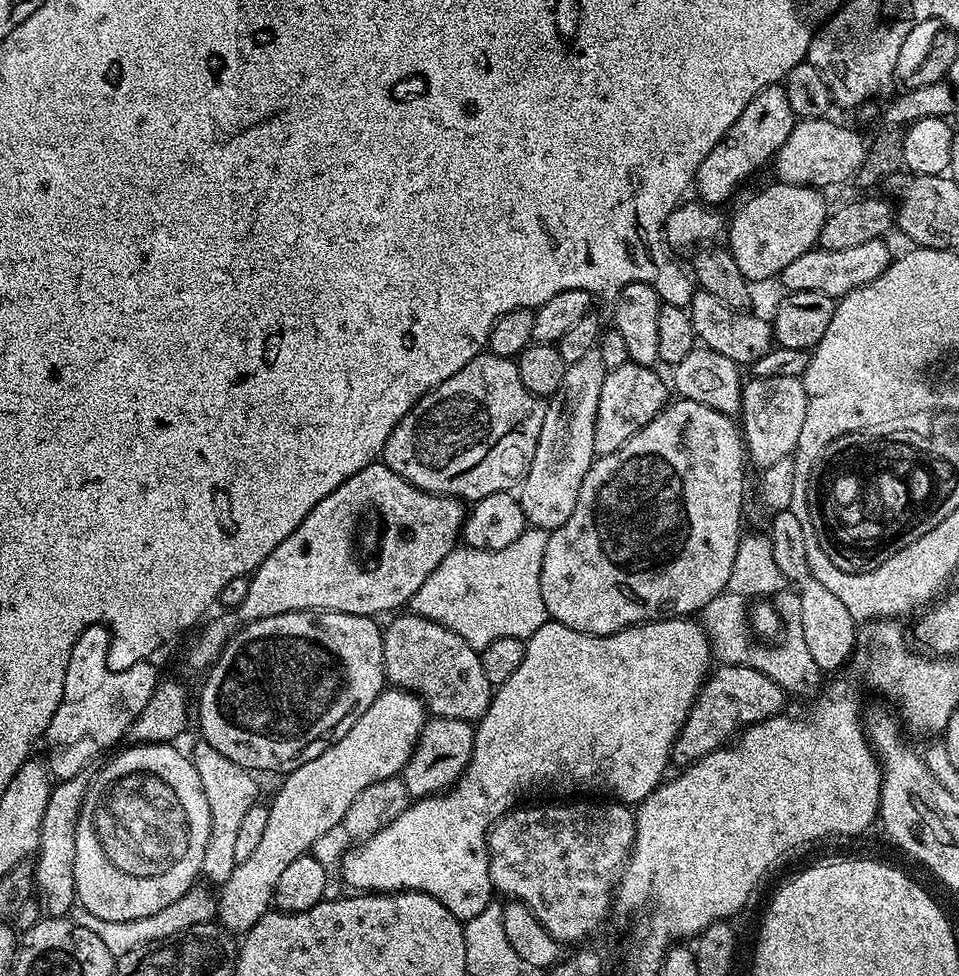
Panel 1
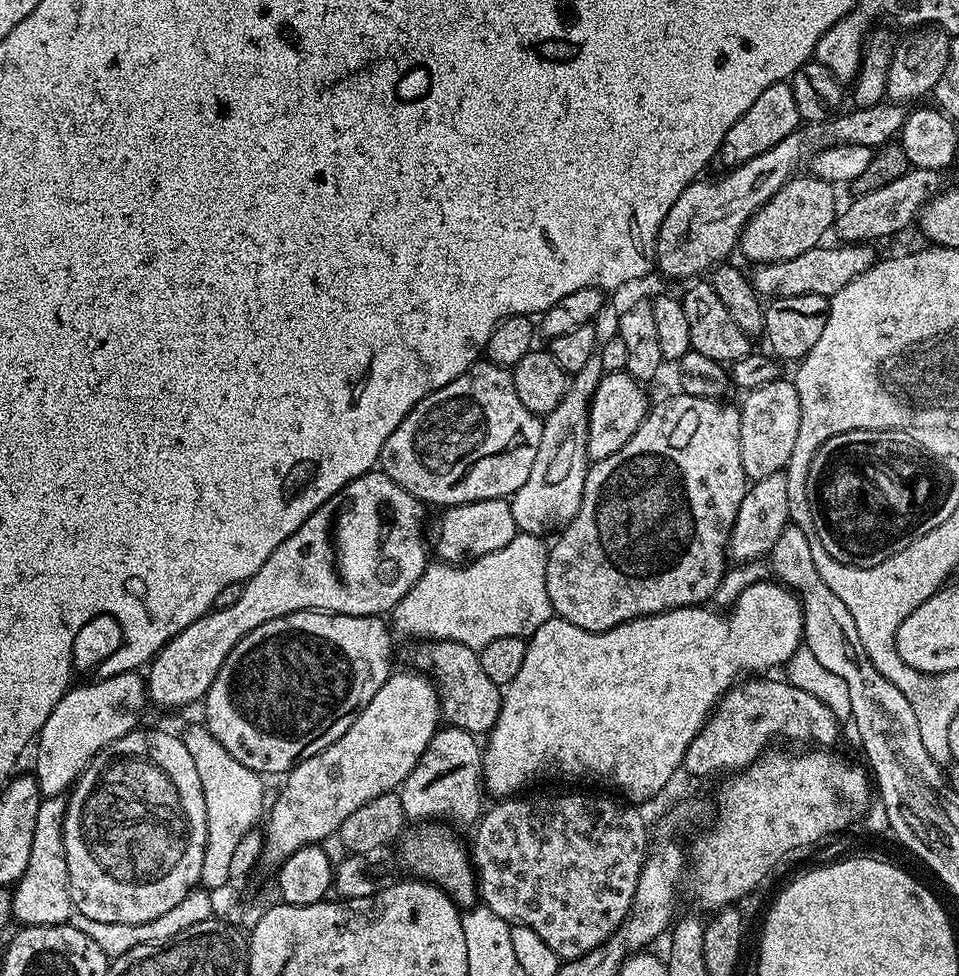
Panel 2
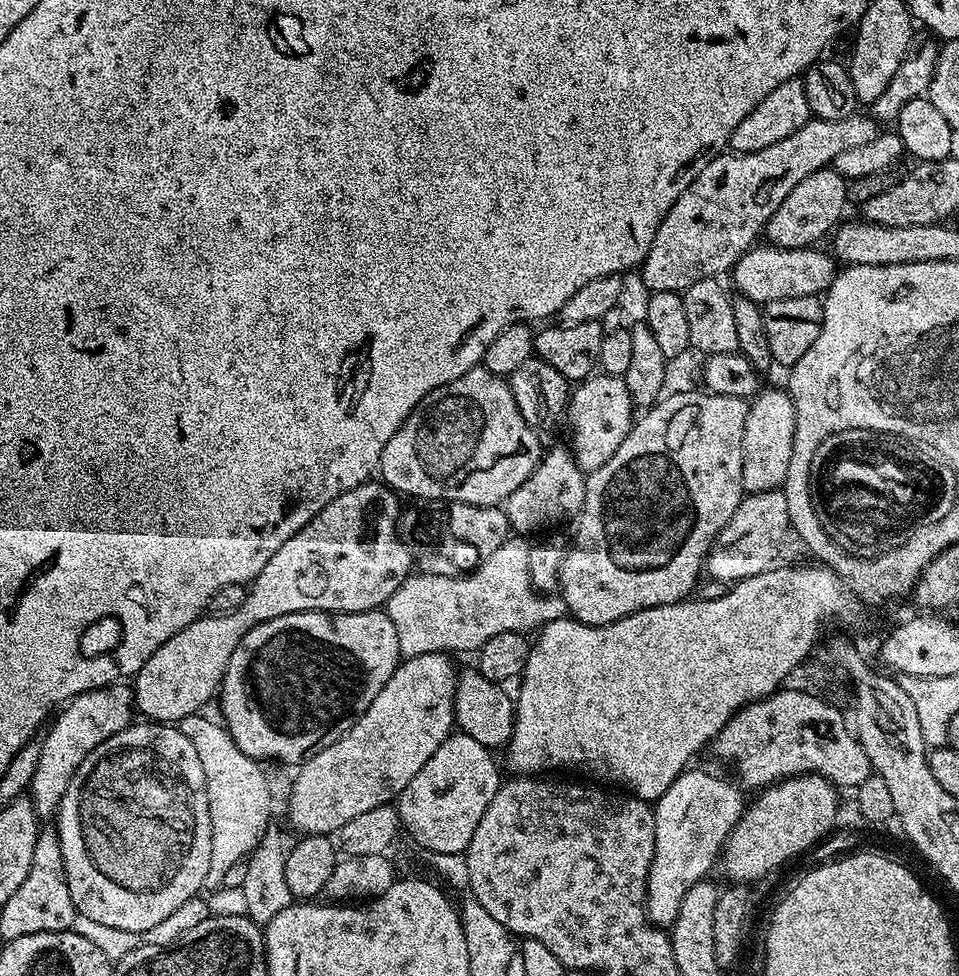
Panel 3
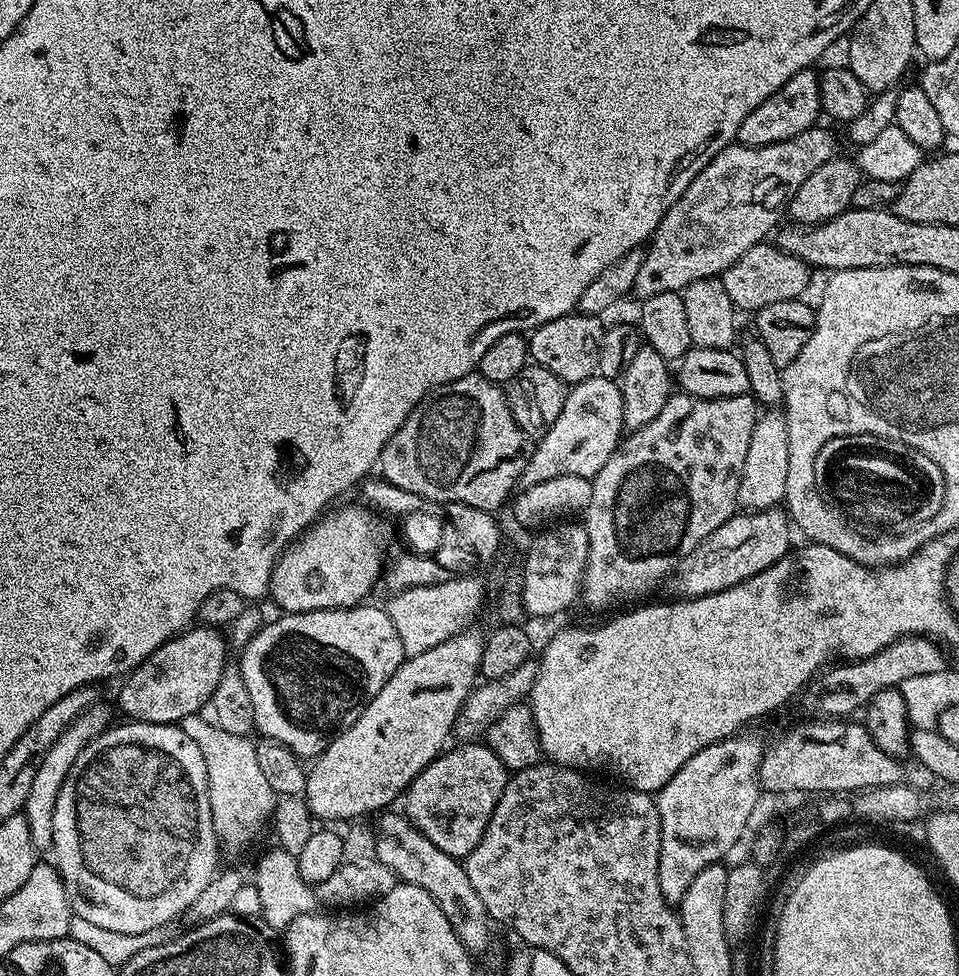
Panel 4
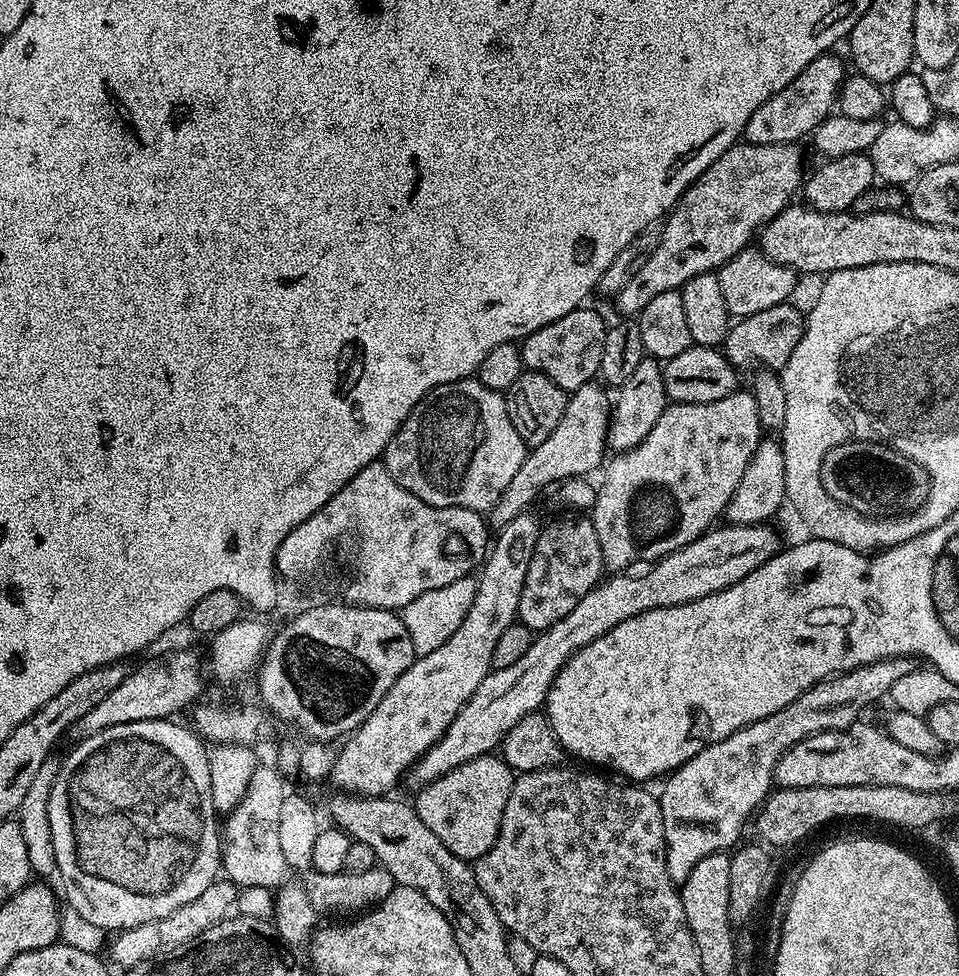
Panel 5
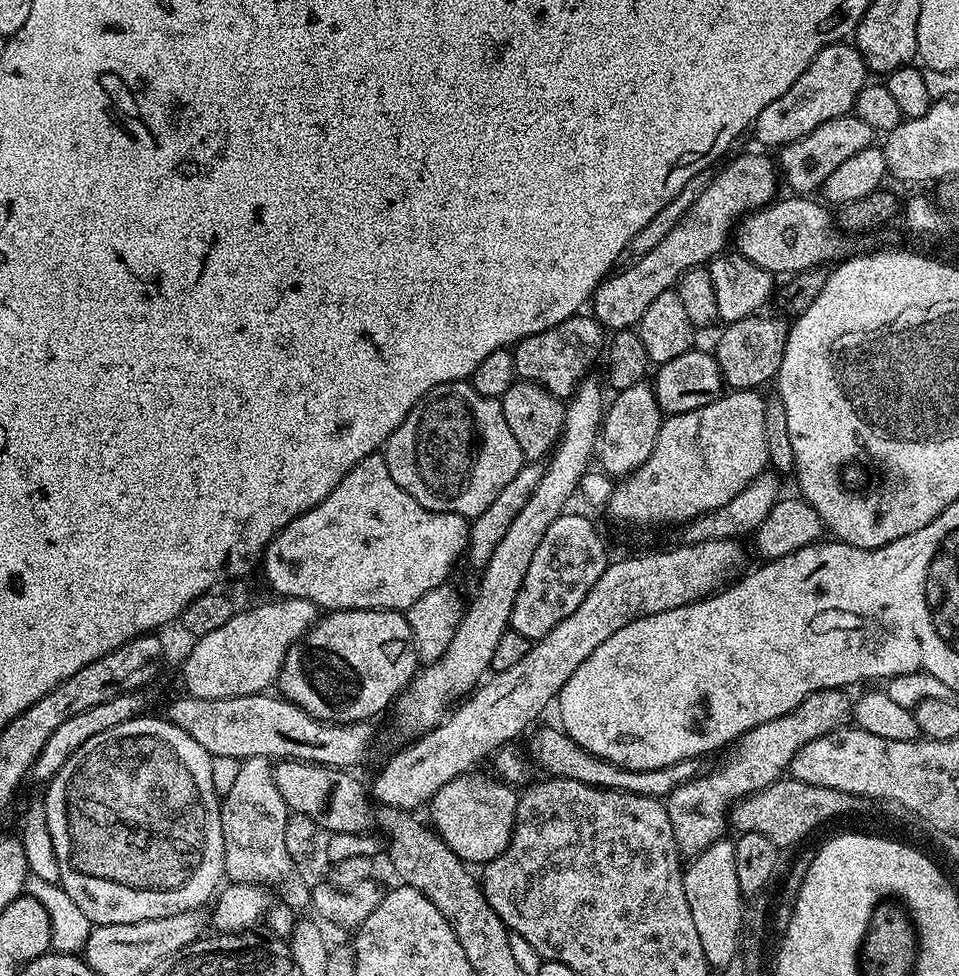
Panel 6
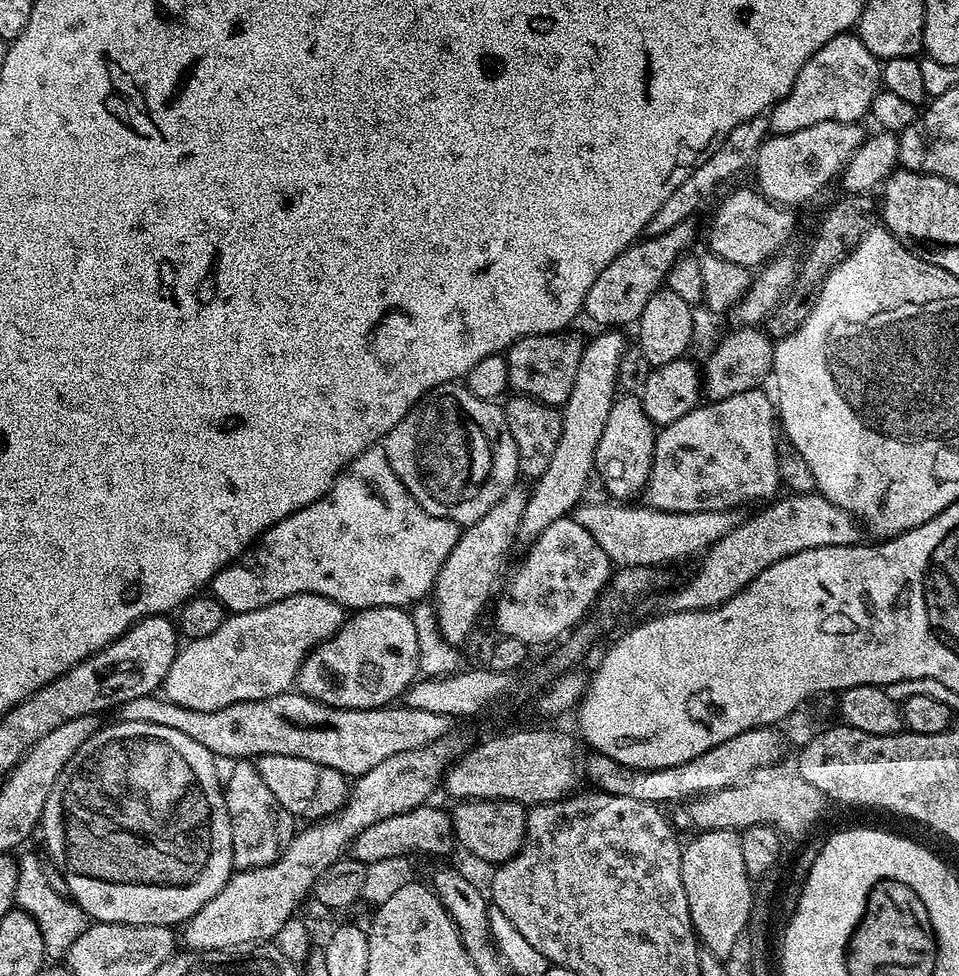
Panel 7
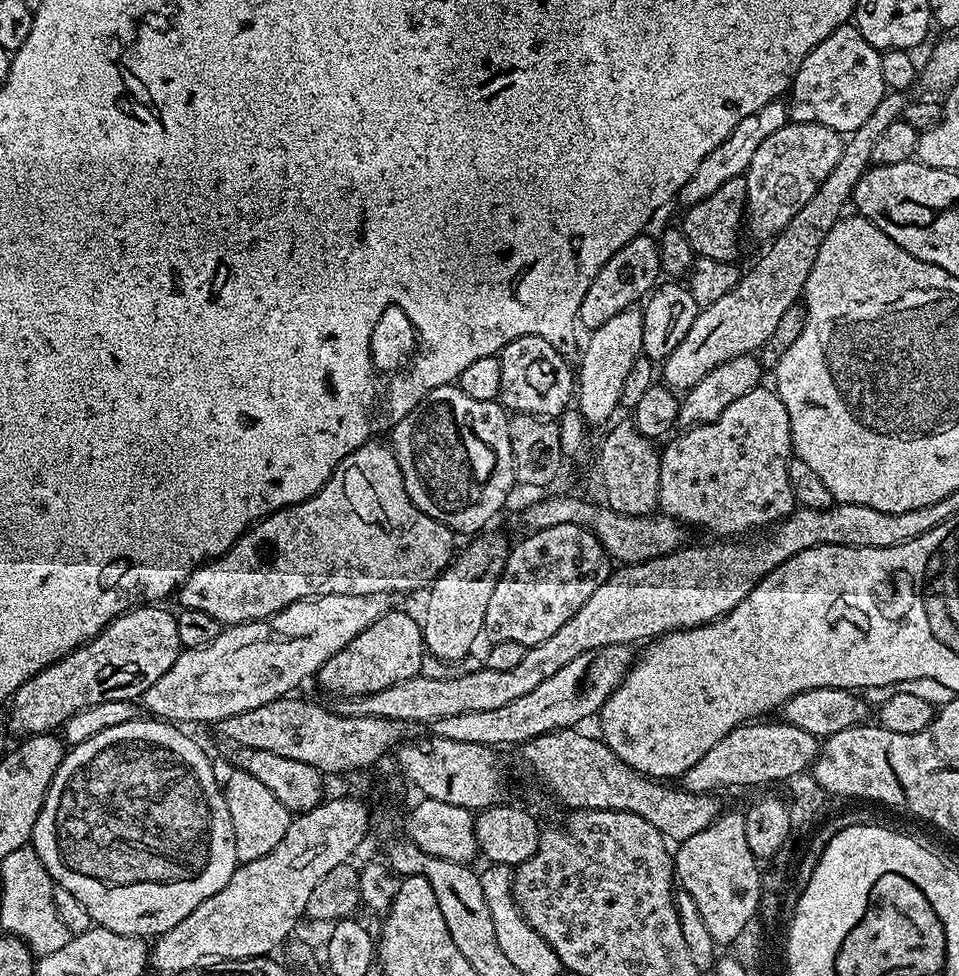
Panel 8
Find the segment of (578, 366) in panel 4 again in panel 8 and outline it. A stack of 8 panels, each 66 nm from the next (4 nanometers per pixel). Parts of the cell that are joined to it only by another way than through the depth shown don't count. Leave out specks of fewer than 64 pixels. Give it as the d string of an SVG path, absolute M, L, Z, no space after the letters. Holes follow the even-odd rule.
M523 336L514 338L498 353L502 368L499 403L509 413L530 414L541 418L558 418L574 400L574 368L546 338Z

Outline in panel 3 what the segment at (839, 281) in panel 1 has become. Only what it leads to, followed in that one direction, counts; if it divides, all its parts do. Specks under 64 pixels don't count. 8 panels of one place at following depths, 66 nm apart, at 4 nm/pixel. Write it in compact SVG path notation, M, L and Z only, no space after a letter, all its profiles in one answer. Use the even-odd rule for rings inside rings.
M753 246L744 252L730 273L732 284L736 287L735 291L741 296L750 298L755 304L763 306L770 302L782 302L786 298L819 297L827 293L832 281L838 275L837 261L827 251L819 252L819 247L760 247Z

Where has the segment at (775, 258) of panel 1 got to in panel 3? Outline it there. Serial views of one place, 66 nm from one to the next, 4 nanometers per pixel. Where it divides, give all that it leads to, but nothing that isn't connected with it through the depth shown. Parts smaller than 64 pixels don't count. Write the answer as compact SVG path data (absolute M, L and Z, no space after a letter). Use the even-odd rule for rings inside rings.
M835 167L820 168L814 174L802 178L790 194L774 210L766 229L766 240L769 245L777 248L806 248L815 245L824 235L827 237L841 223L844 208L848 203L849 181L836 172Z

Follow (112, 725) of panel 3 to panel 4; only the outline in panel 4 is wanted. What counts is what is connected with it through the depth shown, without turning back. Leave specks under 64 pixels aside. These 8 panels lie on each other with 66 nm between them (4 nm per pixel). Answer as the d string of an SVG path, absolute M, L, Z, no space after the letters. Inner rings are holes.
M103 702L91 704L70 727L62 733L50 746L46 758L42 758L42 766L38 766L38 774L34 774L34 783L30 786L30 795L24 803L23 815L30 826L30 838L37 853L44 854L51 849L54 842L54 806L58 794L62 790L62 782L66 782L66 774L70 774L70 766L74 766L74 758L94 738L98 738L103 732L107 732L113 723L112 712Z

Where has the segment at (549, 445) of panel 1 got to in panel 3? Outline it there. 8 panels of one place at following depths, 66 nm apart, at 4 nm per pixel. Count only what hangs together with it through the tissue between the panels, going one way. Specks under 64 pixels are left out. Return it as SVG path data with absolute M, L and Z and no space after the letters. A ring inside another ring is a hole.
M558 446L543 455L535 471L510 494L502 507L508 516L508 526L521 537L532 538L535 532L550 528L568 518L573 519L585 504L585 473L576 464L575 455L569 447Z

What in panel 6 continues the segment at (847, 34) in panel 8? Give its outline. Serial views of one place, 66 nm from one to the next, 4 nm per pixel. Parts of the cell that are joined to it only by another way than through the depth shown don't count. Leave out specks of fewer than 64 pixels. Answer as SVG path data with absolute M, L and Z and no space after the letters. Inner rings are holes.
M841 42L826 46L812 59L810 66L802 70L798 82L794 82L794 86L790 86L782 98L774 98L774 102L770 102L770 106L758 114L754 125L757 142L779 150L810 134L810 130L822 126L822 122L849 115L869 76L870 71L855 43Z

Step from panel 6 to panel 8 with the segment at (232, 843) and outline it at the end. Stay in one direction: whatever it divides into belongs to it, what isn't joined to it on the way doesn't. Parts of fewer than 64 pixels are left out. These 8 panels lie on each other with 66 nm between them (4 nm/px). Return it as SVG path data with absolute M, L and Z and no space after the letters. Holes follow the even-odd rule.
M233 769L230 782L224 785L224 801L230 811L234 830L236 859L239 863L256 861L272 852L285 837L292 814L260 781L244 769Z

